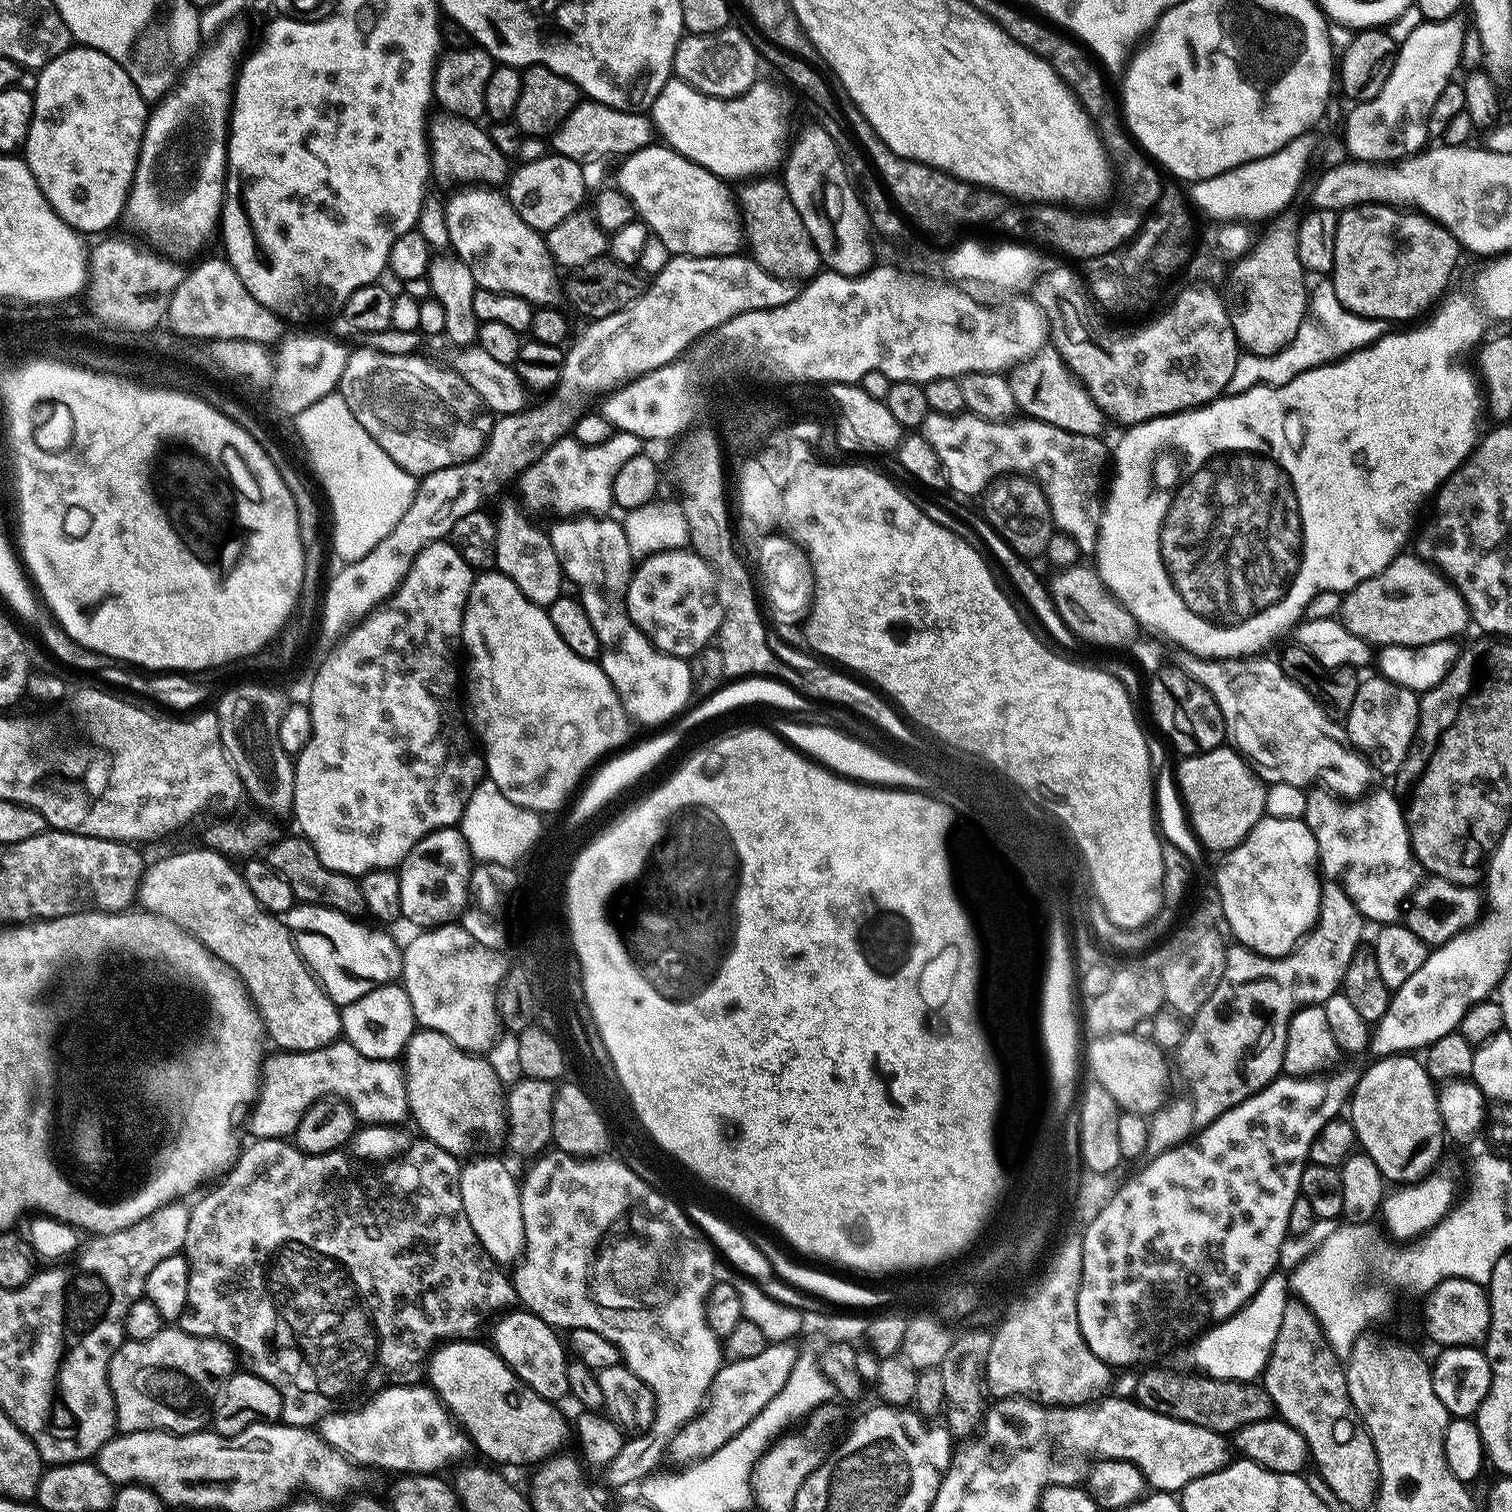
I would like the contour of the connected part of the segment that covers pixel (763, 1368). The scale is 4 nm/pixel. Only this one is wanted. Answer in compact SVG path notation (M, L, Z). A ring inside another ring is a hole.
M772 1342L755 1357L727 1361L721 1365L712 1379L705 1404L668 1441L666 1450L668 1454L672 1453L676 1465L686 1466L706 1459L753 1421L789 1380L798 1355L792 1347L788 1342Z

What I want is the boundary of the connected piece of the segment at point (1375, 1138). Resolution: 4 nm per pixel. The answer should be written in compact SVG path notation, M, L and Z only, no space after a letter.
M1415 1055L1382 1056L1373 1061L1350 1092L1356 1143L1378 1166L1385 1181L1397 1180L1400 1186L1415 1184L1435 1169L1432 1167L1446 1145L1437 1085Z

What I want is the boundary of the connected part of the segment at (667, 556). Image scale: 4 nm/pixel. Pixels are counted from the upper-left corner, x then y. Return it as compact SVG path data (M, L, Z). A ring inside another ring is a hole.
M688 548L643 557L635 565L624 601L634 626L653 646L683 660L699 657L720 631L722 606L716 597L716 576L712 567Z

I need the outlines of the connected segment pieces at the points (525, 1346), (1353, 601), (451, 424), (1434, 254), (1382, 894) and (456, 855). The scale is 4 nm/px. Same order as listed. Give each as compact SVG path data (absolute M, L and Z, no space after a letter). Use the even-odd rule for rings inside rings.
M508 1310L495 1321L496 1329L492 1332L491 1347L503 1358L506 1366L514 1370L516 1377L530 1390L534 1390L542 1398L553 1402L560 1402L568 1396L566 1382L566 1366L570 1362L566 1354L566 1344L560 1341L560 1336L553 1325L542 1322L534 1313L527 1310ZM500 1320L500 1321L499 1321Z
M1415 554L1396 556L1386 570L1343 593L1338 619L1350 634L1358 634L1367 644L1415 648L1457 637L1470 624L1468 608L1456 588Z
M363 346L353 347L348 354L346 370L342 370L338 394L344 399L346 406L350 406L350 414L354 414L354 418L358 418L358 422L362 422L366 434L370 434L370 438L374 438L374 442L378 442L378 446L382 446L382 450L386 450L386 454L390 454L390 458L394 458L394 462L398 462L398 466L402 466L402 470L406 470L410 475L417 478L429 476L432 472L438 470L446 470L446 466L458 466L462 462L473 460L484 449L484 444L488 441L490 420L487 420L489 417L486 415L486 409L484 403L480 400L480 396L474 394L474 390L470 390L470 386L459 374L453 372L451 367L439 368L438 365L423 360L420 354L395 356L394 354L375 352Z
M1360 204L1357 208L1346 208L1339 213L1330 281L1339 302L1354 315L1389 322L1412 320L1445 295L1443 292L1452 280L1452 271L1459 256L1462 256L1462 249L1458 241L1429 216L1387 204Z
M1327 790L1309 791L1302 819L1308 826L1310 839L1316 843L1316 856L1323 875L1338 881L1365 921L1372 923L1373 920L1376 926L1383 926L1395 924L1401 919L1402 905L1420 883L1422 869L1412 854L1412 843L1408 837L1402 804L1388 792L1371 792L1359 798L1344 799Z
M459 827L440 828L422 838L422 842L418 842L418 846L414 846L414 850L410 850L410 854L406 854L406 858L398 865L402 890L401 917L405 921L408 919L410 923L417 924L415 927L420 930L438 928L442 924L459 921L469 907L468 892L470 896L473 869L474 857Z

